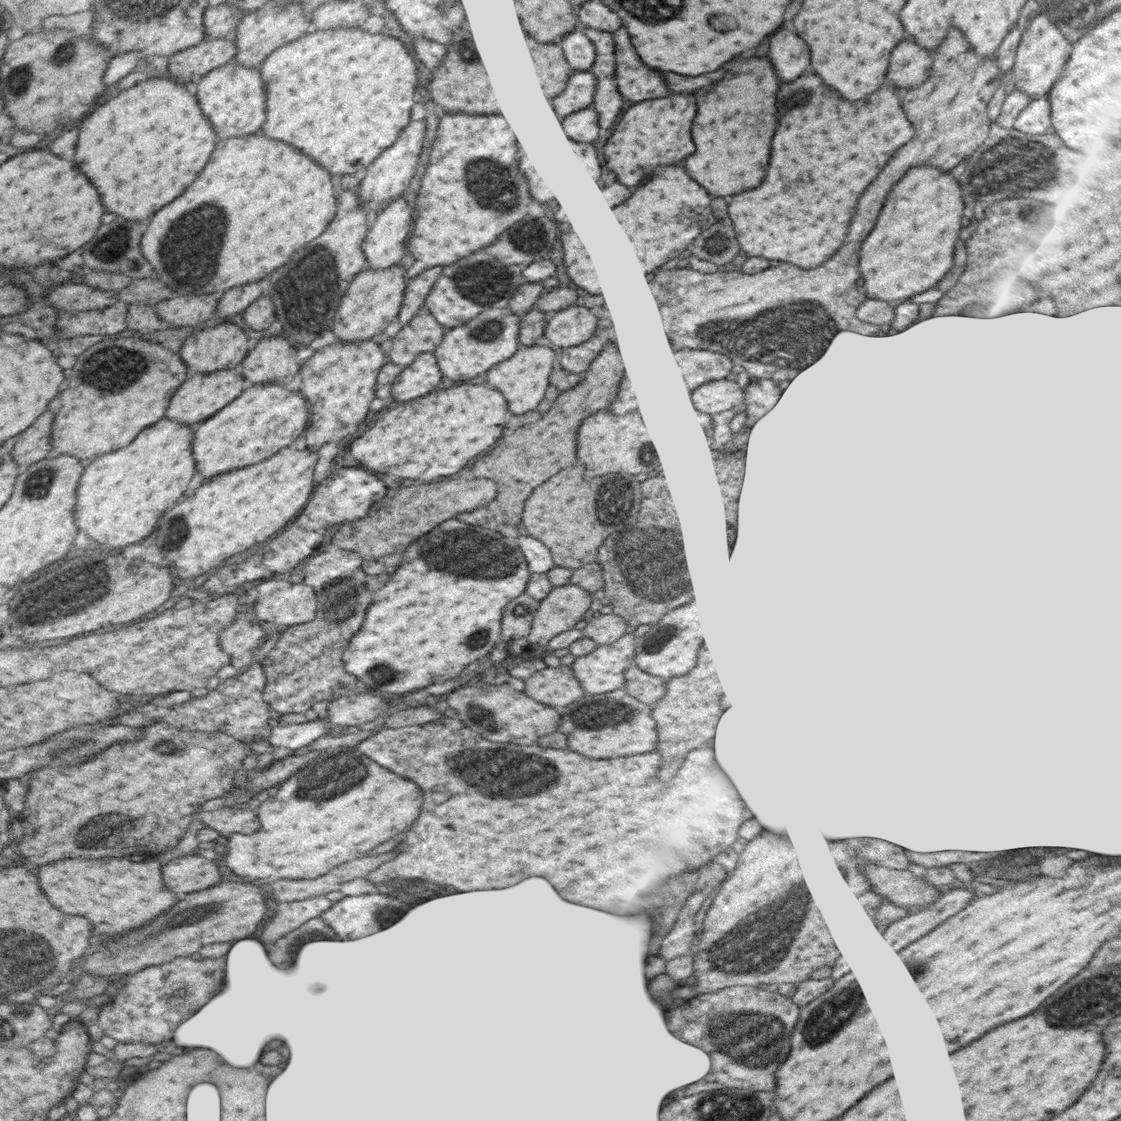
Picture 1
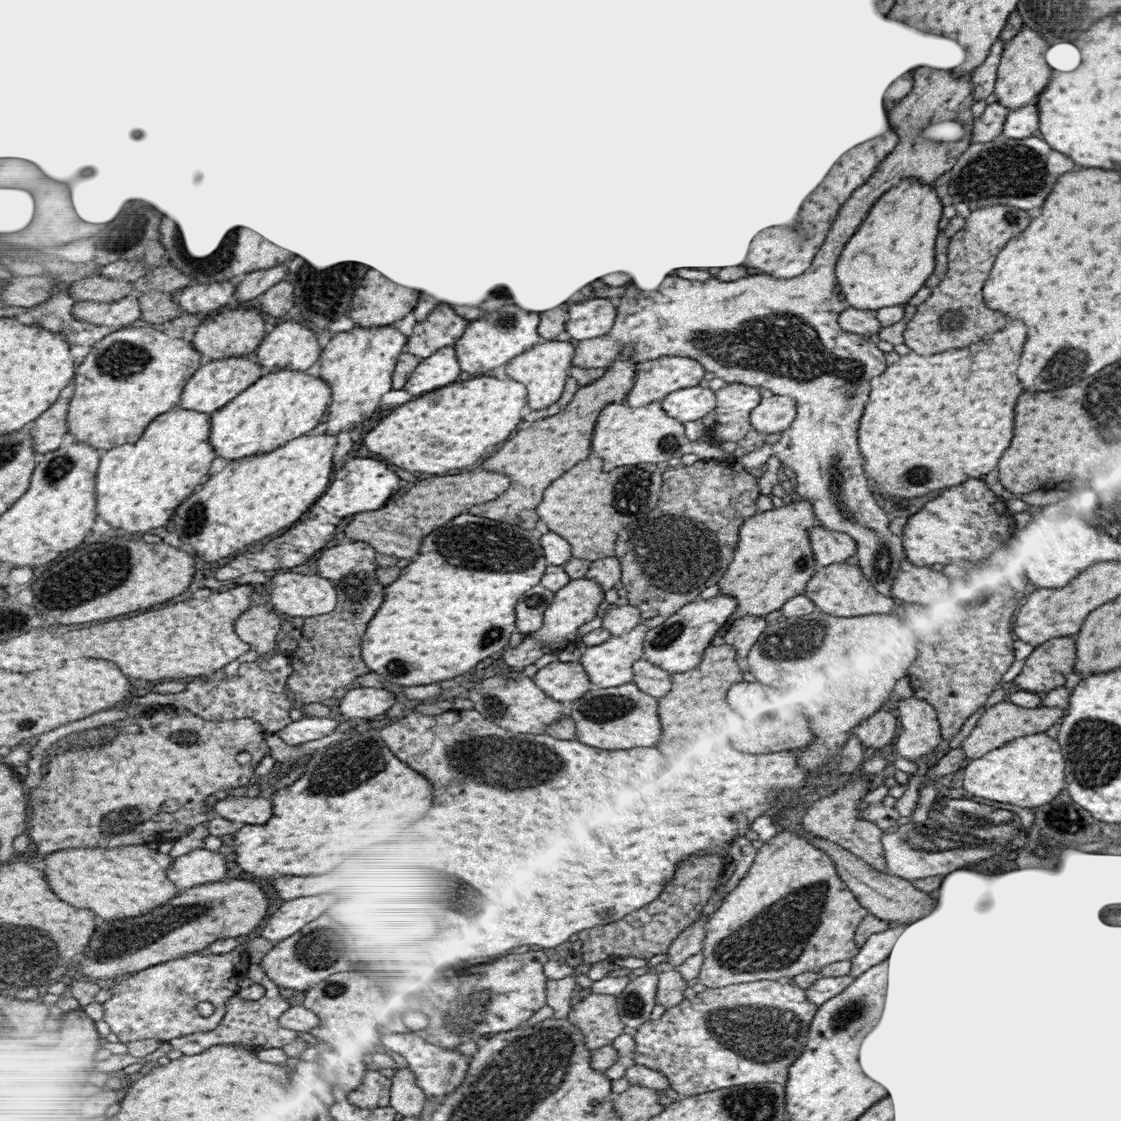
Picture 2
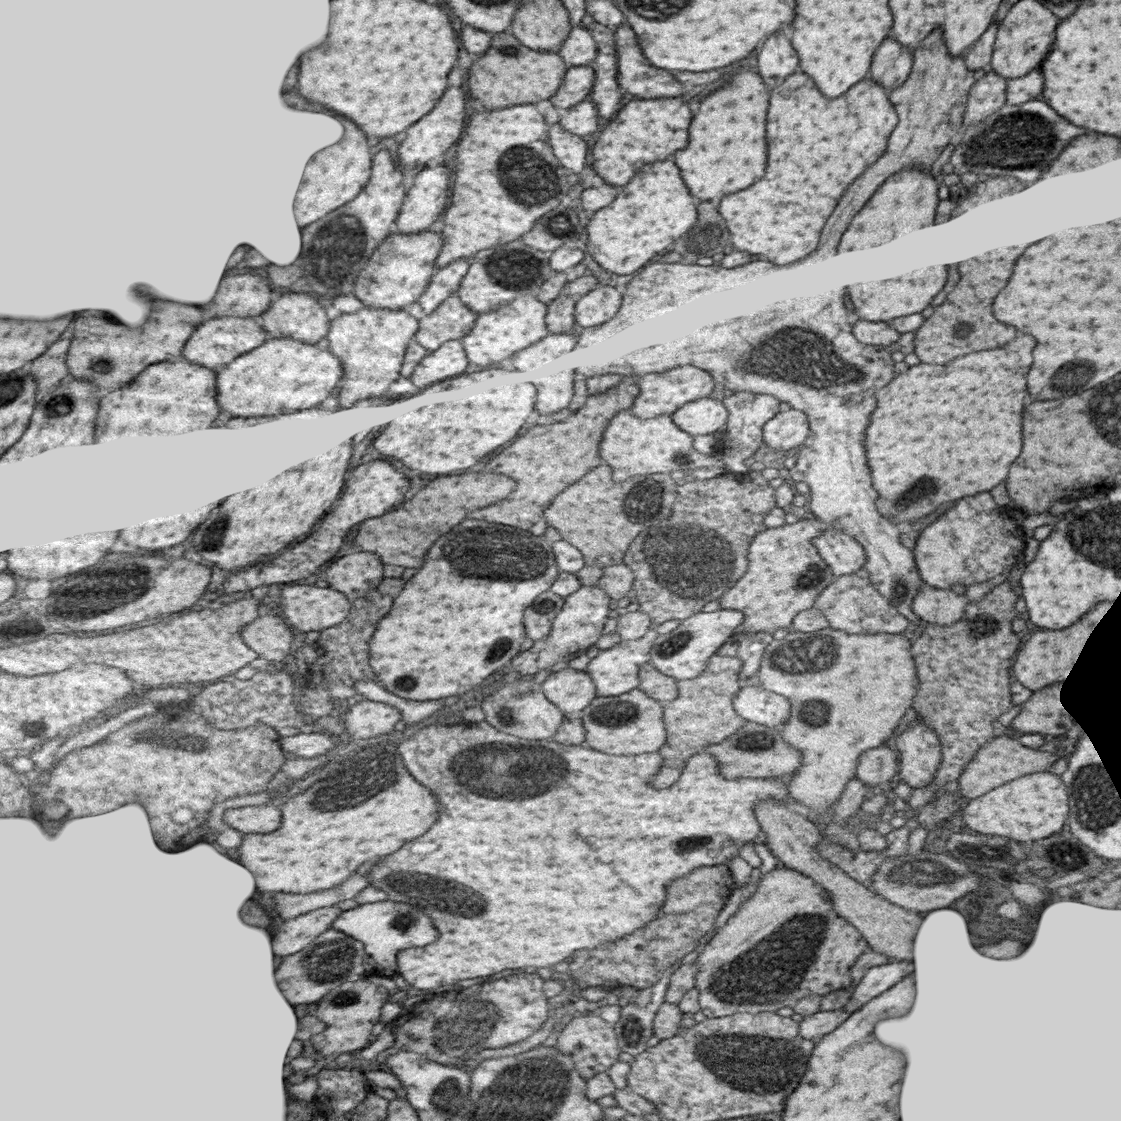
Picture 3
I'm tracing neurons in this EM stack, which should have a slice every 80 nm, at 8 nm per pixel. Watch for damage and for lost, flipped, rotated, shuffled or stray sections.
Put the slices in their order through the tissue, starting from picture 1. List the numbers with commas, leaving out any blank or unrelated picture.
1, 2, 3

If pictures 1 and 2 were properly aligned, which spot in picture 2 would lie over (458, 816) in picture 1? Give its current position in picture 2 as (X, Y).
(472, 808)

